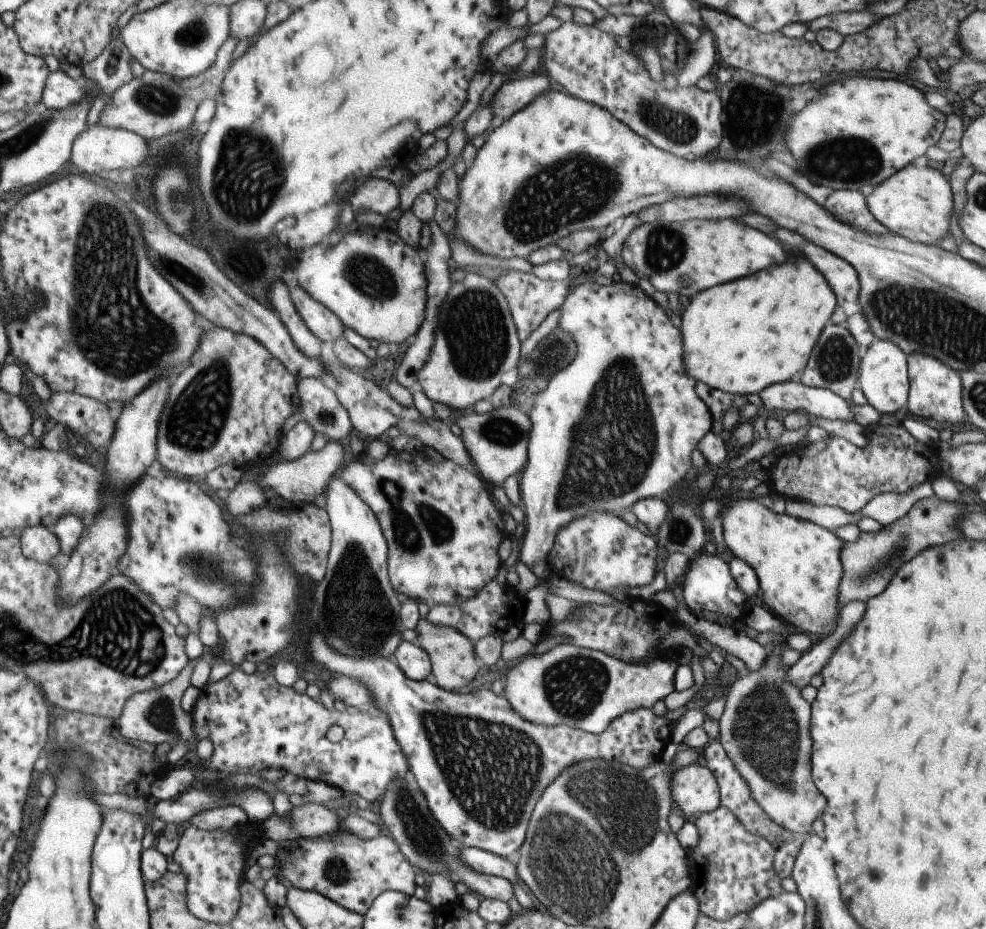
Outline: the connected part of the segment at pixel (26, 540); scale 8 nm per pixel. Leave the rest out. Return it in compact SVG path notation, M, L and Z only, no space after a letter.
M31 526L22 530L20 550L26 558L50 564L60 553L60 545L51 528Z

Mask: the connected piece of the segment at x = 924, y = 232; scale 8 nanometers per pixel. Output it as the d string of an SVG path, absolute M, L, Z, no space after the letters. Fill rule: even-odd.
M912 163L905 166L900 172L893 174L890 178L881 182L876 190L866 197L868 210L872 216L886 226L892 235L898 235L915 243L938 245L942 238L949 236L950 217L954 210L954 197L950 186L949 178L944 172L935 167L916 168Z

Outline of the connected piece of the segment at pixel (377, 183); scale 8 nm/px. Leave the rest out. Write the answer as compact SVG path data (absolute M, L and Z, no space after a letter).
M372 178L362 186L358 186L348 201L354 214L376 212L386 217L399 207L400 194L396 185L389 180Z

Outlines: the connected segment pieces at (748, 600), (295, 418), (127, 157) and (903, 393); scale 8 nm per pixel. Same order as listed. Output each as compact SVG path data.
M703 552L690 560L684 581L678 580L687 607L699 618L728 628L739 628L746 621L746 616L752 605L764 606L761 593L756 596L746 596L736 580L732 578L728 563L712 553Z
M316 377L302 378L297 382L297 392L301 410L291 414L283 424L280 442L300 420L308 422L314 432L323 434L330 441L350 436L354 429L352 421L327 382Z
M90 125L72 145L71 161L78 170L86 174L99 175L104 170L126 170L136 168L148 157L148 141L126 129L104 128L104 126Z
M876 339L862 353L857 384L867 398L867 404L878 410L879 414L894 414L894 412L898 412L908 402L909 376L907 355L893 342Z

